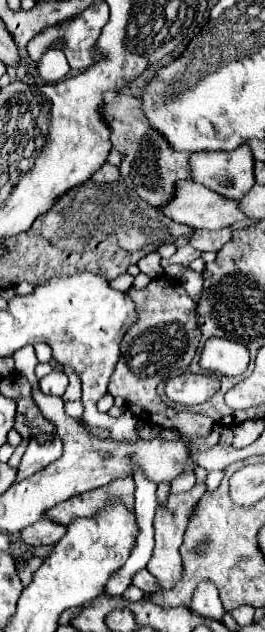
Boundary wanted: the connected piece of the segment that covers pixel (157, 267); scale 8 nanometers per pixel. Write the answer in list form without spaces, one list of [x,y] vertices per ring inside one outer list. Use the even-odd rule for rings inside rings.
[[[150,252],[150,254],[146,254],[146,256],[138,262],[138,268],[140,268],[140,272],[148,274],[150,278],[164,276],[164,268],[162,268],[162,264],[160,264],[160,256],[158,256],[158,252]]]

